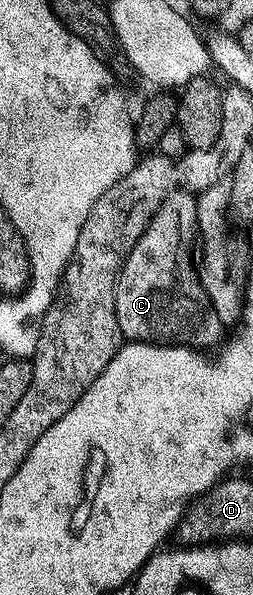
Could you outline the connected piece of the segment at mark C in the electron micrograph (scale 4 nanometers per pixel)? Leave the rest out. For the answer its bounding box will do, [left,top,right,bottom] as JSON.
[114,187,226,347]

